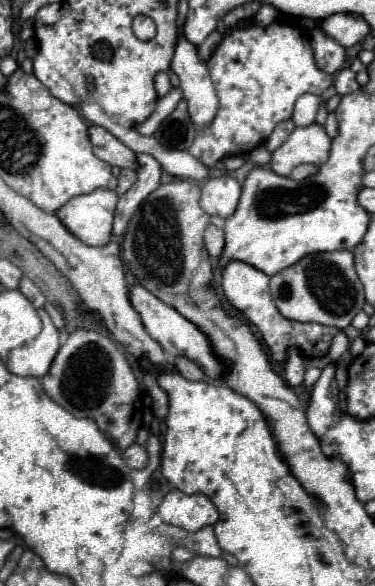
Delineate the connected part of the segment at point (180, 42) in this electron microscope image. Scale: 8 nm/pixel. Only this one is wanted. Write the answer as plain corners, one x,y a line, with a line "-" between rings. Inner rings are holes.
183,35
177,37
175,53
171,59
171,69
181,79
183,97
189,103
189,115
197,129
203,129
217,113
219,99
211,83
205,61
199,57
199,51

